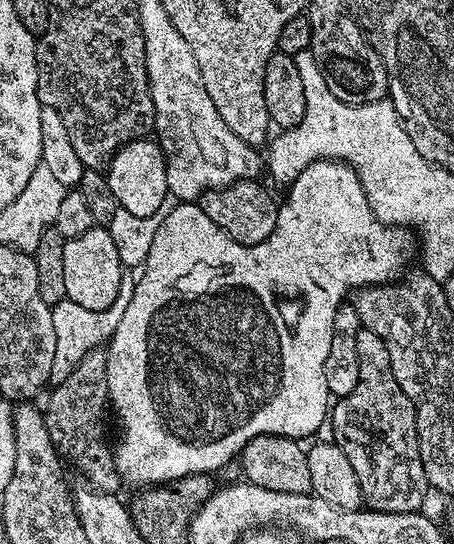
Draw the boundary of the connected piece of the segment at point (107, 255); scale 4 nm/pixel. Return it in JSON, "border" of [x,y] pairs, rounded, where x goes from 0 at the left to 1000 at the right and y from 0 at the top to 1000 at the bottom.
{"border":[[[205,415],[189,430],[143,443],[139,452],[145,548],[194,570],[233,570],[251,559],[273,513],[273,491],[260,456],[229,415]]]}

